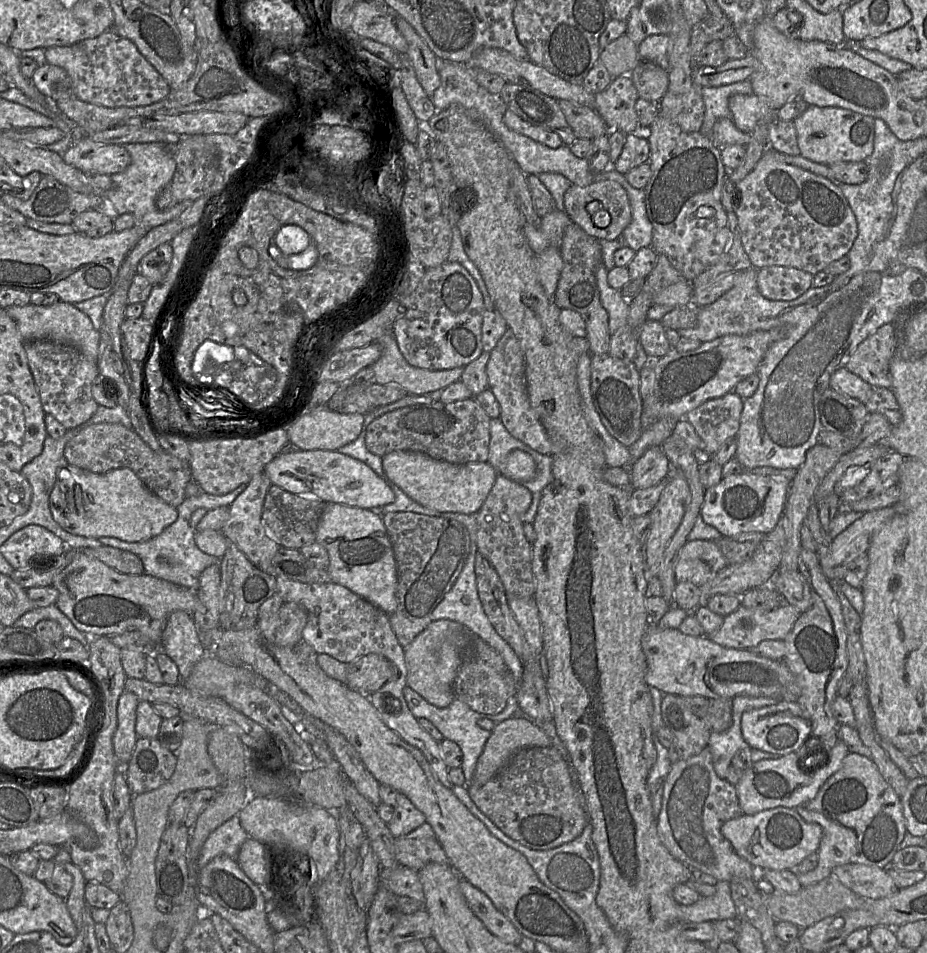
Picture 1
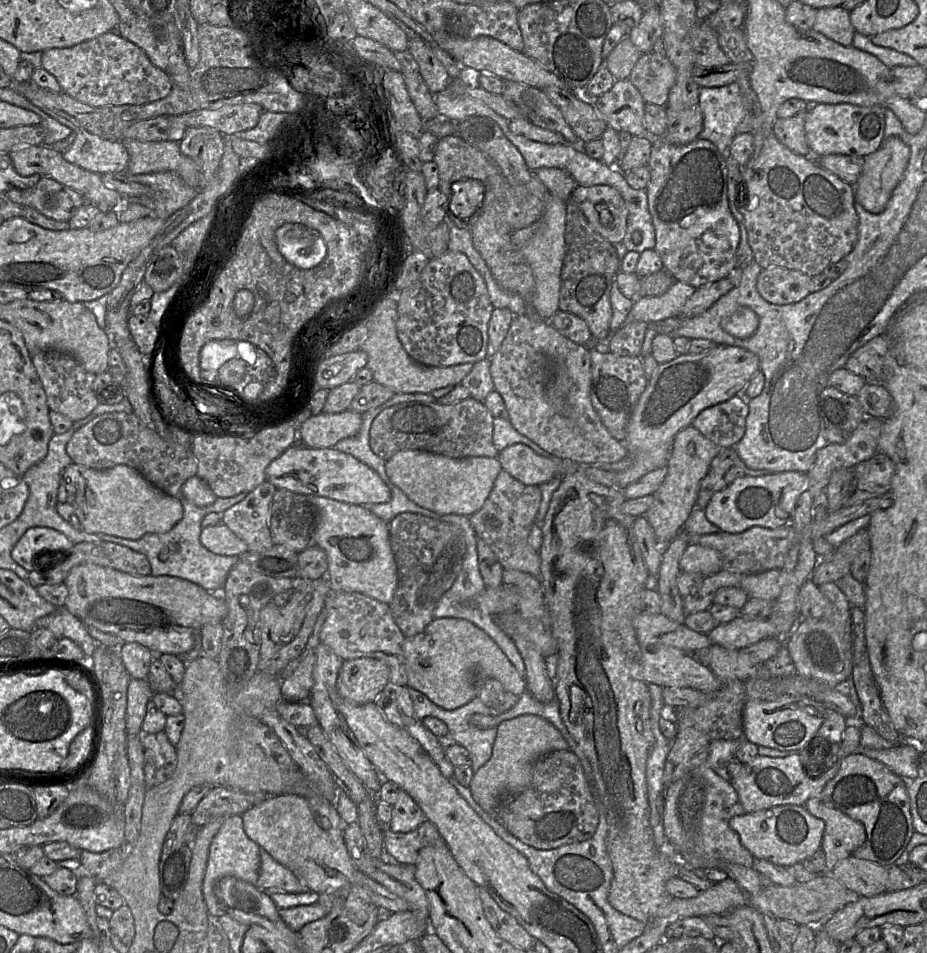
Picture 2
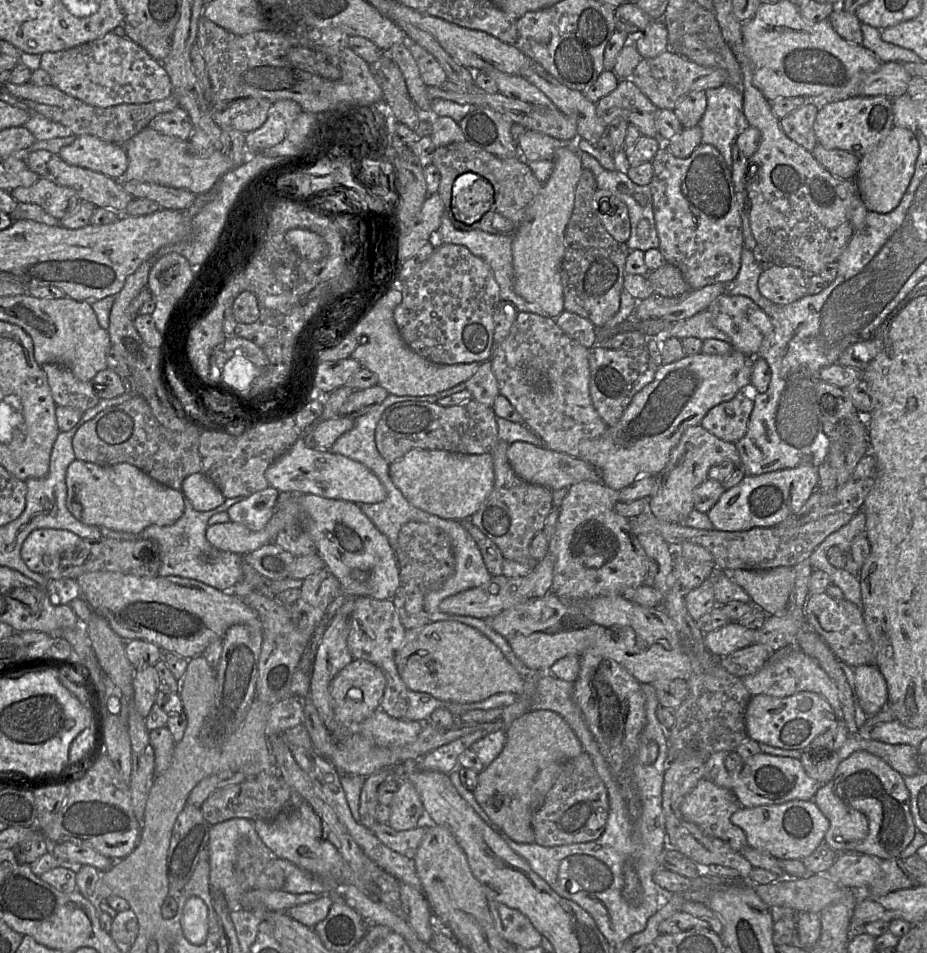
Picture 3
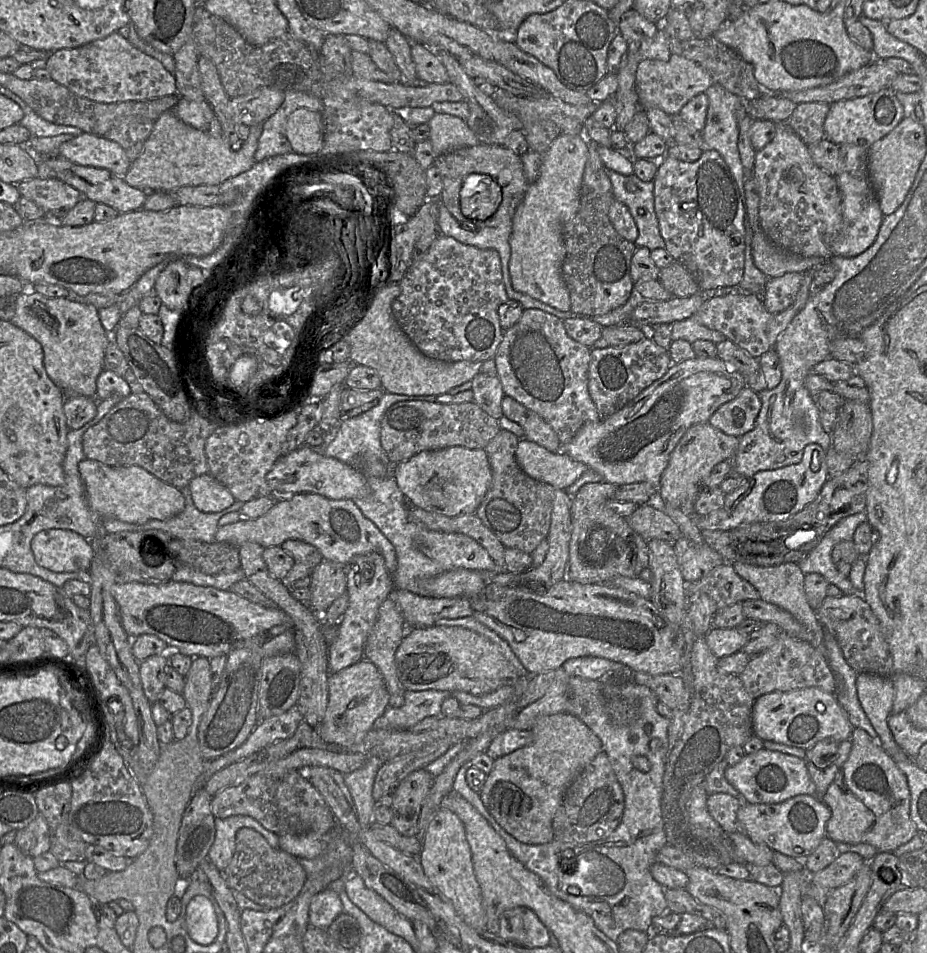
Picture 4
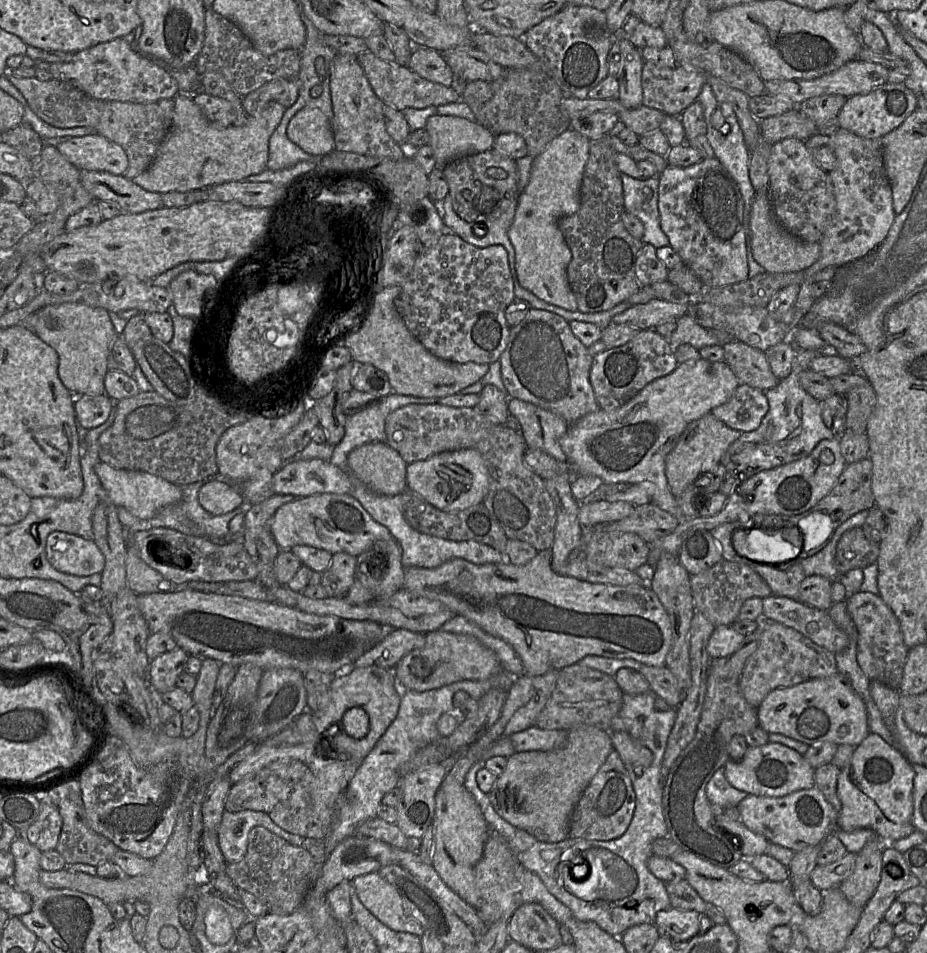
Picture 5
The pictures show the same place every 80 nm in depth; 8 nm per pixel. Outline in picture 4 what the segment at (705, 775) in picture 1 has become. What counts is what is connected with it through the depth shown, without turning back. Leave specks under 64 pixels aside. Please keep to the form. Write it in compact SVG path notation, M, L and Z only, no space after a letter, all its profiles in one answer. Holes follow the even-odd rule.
M725 793L708 795L706 806L710 816L726 834L746 834L743 825L737 820L737 812L742 801Z

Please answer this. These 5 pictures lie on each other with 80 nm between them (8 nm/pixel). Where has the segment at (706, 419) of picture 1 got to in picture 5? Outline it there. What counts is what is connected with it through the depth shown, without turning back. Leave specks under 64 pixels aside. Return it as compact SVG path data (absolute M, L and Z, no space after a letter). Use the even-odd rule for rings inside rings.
M740 384L732 397L711 413L734 430L751 432L760 426L768 409L768 399L763 391Z

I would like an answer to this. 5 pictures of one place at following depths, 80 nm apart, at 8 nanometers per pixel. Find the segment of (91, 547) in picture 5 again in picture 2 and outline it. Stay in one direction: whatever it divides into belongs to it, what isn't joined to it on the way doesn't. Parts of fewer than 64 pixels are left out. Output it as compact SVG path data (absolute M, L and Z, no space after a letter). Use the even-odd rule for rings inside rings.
M32 527L13 547L11 557L28 572L39 571L53 568L59 563L61 555L68 553L74 545L59 531L48 527Z

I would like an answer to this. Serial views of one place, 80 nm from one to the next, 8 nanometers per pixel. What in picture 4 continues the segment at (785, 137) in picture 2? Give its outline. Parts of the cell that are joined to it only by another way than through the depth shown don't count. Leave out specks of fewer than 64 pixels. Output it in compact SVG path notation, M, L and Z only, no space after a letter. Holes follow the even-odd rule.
M825 102L800 103L787 120L788 127L808 146L825 137L824 121L830 104Z

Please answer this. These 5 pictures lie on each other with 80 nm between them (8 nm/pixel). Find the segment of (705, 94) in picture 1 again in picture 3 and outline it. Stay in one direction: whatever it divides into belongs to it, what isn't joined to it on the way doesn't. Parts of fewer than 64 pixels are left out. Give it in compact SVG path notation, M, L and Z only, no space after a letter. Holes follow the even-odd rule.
M731 85L705 91L707 107L699 122L701 141L714 146L727 166L732 166L732 146L749 125L743 110L743 94Z

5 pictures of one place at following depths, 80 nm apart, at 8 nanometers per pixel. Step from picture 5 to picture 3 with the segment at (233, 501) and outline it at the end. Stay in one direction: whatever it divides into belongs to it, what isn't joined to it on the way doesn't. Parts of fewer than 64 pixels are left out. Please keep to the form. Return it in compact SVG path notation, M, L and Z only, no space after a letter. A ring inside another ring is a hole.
M201 472L186 477L181 491L199 512L215 509L226 500L220 489Z

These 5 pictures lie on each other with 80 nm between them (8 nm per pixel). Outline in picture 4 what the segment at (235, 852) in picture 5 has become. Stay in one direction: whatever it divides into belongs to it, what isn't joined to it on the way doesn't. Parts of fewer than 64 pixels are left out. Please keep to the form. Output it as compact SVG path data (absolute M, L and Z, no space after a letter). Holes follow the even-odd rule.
M247 815L230 816L215 821L215 840L207 858L215 867L224 872L231 862L236 849L236 836L240 829L251 828L262 834L271 846L278 846L278 836L287 833L274 833L265 829L256 819Z

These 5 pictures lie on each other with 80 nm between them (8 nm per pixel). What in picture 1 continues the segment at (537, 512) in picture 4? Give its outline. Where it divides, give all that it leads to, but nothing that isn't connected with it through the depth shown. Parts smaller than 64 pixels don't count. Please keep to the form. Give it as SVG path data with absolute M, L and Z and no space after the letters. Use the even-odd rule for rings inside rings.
M498 474L481 508L475 513L477 551L497 571L508 598L531 597L535 592L532 544L526 539L523 530L523 515L531 503L532 493L524 485Z

